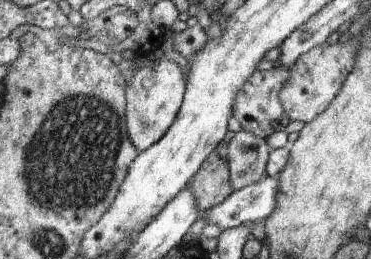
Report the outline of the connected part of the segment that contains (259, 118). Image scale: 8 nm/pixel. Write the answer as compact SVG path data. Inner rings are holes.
M275 65L269 70L258 70L245 83L244 89L237 95L237 105L233 111L234 116L244 130L266 139L273 131L283 131L286 127L289 119L281 106L279 95L281 87L288 81L289 69Z

